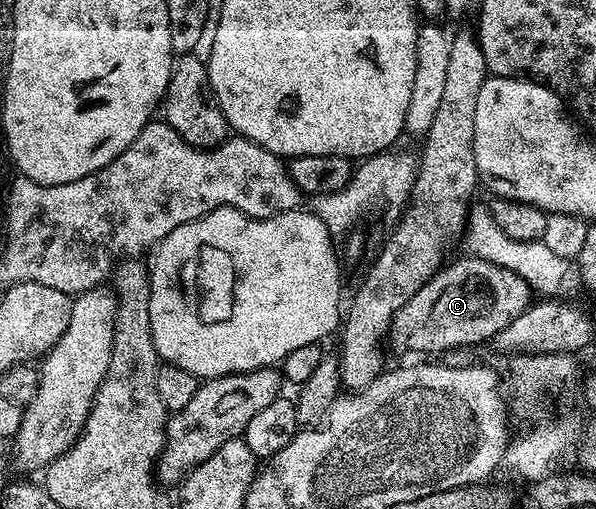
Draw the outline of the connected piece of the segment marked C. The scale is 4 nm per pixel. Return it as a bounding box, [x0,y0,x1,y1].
[390,257,532,354]

